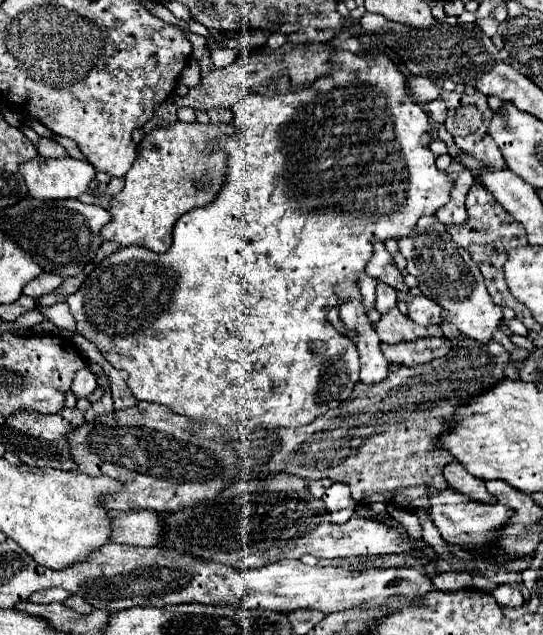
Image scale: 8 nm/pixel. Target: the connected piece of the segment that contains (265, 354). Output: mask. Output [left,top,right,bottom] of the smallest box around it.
[66,47,452,441]

